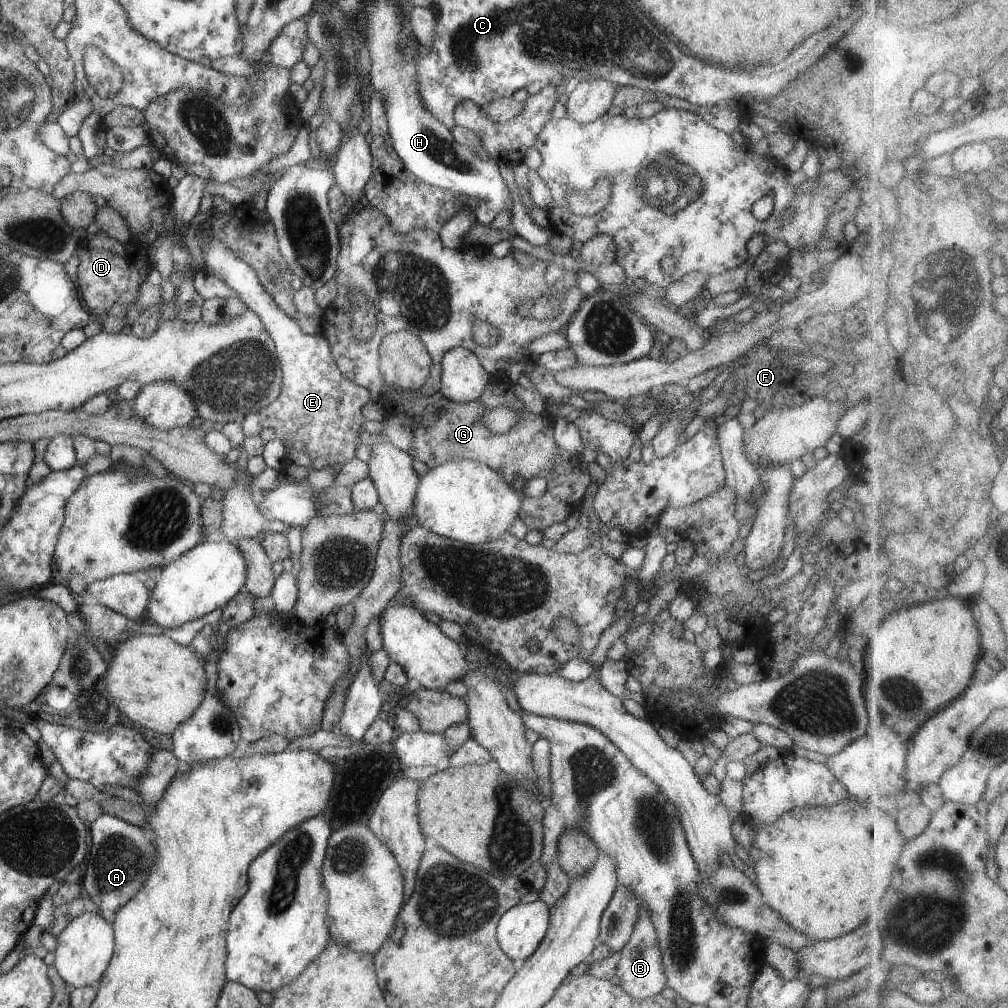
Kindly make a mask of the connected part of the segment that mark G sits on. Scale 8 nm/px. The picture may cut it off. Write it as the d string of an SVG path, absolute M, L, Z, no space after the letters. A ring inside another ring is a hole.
M489 382L480 398L469 403L457 403L448 400L442 394L429 397L413 397L414 404L402 404L400 412L410 412L413 416L413 438L415 444L411 449L412 458L421 460L430 469L450 461L470 459L492 470L498 471L509 485L519 493L525 489L526 482L534 477L547 480L547 489L540 497L524 496L519 519L528 529L543 531L552 524L564 522L566 518L576 513L583 506L582 499L586 488L591 482L589 474L583 472L585 465L582 456L573 455L562 450L553 437L554 419L546 416L536 416L524 408L524 403L517 397L517 386L508 384L494 384ZM504 405L520 411L520 420L511 428L510 432L496 434L483 423L483 415L488 409ZM428 406L437 408L438 418L429 426L422 423L422 414Z

